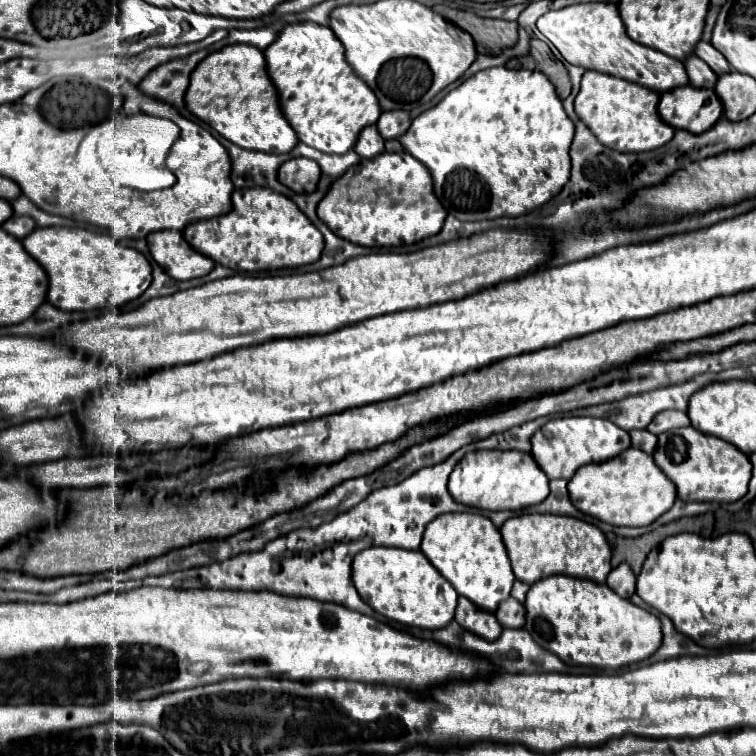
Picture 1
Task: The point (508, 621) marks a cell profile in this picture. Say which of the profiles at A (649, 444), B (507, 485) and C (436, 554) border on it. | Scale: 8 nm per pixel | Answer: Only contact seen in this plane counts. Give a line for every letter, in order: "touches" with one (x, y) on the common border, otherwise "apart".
A: apart
B: apart
C: touches (501, 601)

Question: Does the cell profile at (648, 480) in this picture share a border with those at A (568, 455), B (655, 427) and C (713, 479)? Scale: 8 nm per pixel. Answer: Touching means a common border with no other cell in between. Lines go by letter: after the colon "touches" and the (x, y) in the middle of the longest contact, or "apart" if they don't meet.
A: touches (599, 462)
B: apart
C: touches (665, 474)

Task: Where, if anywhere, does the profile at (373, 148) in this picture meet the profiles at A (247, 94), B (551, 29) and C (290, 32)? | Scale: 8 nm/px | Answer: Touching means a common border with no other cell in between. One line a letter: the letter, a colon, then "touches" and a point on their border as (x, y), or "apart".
A: apart
B: apart
C: touches (359, 134)

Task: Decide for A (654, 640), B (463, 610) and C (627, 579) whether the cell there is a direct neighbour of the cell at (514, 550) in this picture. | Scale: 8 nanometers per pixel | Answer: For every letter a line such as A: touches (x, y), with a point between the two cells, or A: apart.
A: touches (569, 575)
B: apart
C: touches (607, 574)

